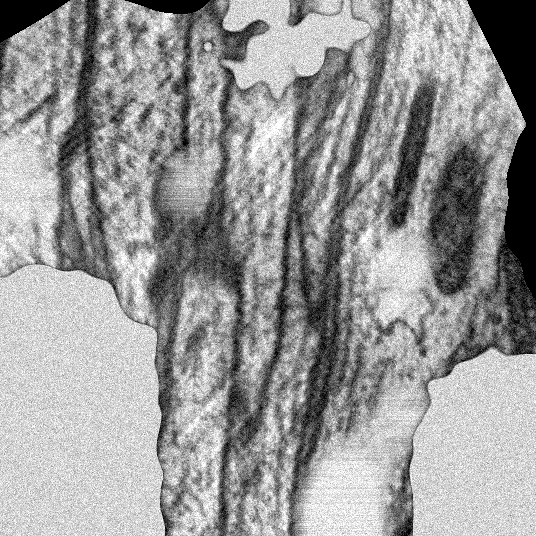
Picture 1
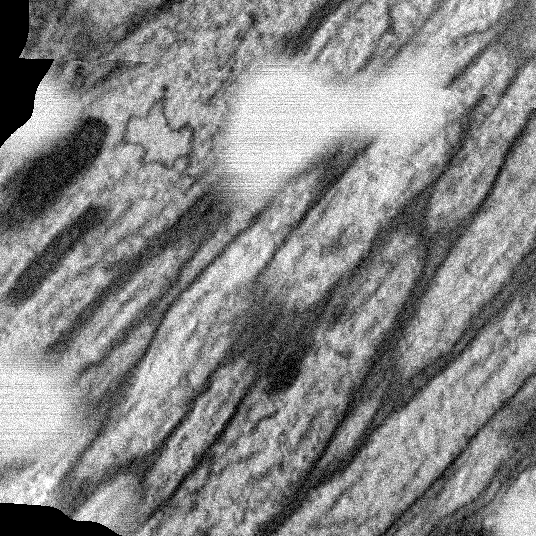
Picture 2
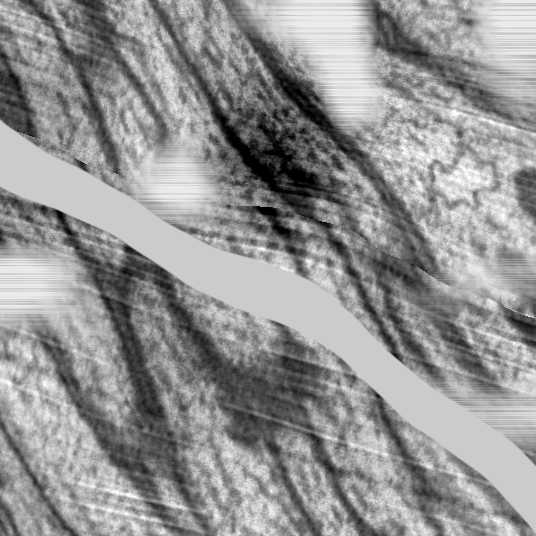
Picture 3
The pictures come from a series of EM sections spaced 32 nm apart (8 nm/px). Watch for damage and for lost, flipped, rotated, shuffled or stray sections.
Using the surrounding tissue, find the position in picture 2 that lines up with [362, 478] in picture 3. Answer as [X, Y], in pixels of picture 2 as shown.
[159, 407]

